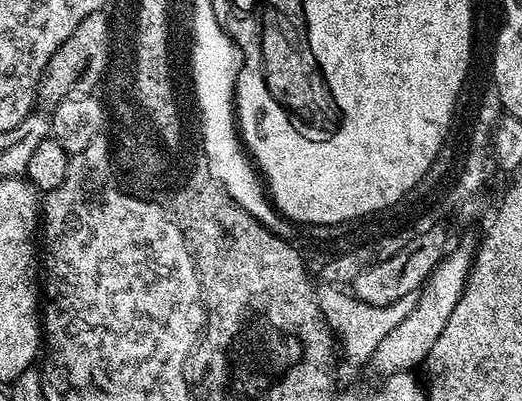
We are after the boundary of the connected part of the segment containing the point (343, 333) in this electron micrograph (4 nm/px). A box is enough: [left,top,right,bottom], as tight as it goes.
[315,281,412,364]

